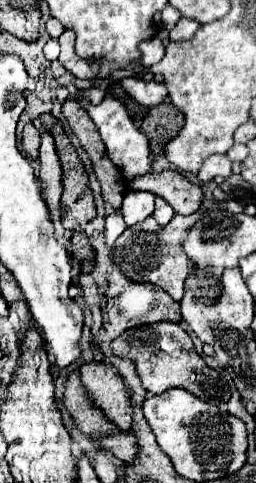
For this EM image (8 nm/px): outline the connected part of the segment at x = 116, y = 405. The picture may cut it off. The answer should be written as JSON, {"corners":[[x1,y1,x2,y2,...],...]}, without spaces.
{"corners":[[87,362,81,366,81,380,95,400,95,406,107,414,119,428,131,428,131,390,123,376,105,362]]}

